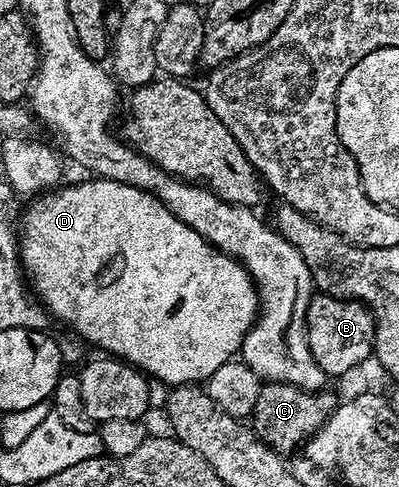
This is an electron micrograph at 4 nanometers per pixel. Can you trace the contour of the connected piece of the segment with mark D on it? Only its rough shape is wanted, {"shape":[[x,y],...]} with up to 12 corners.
{"shape":[[88,177],[18,231],[53,320],[172,387],[233,362],[248,270]]}

